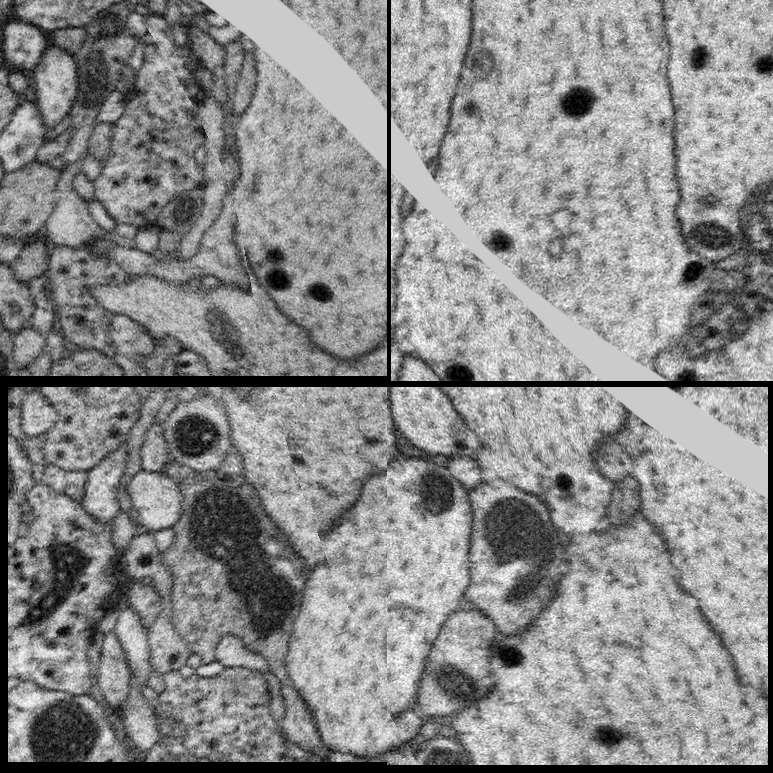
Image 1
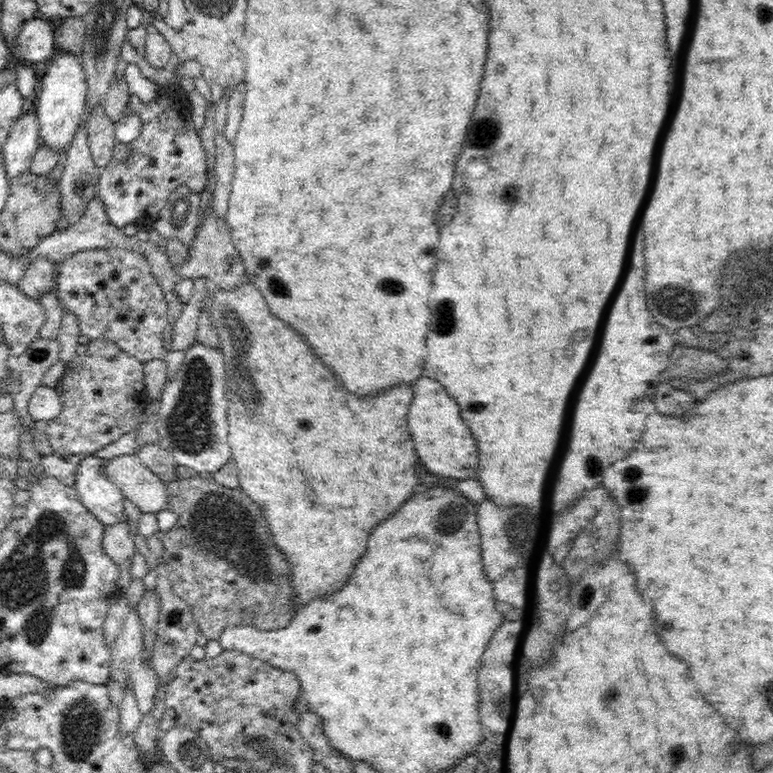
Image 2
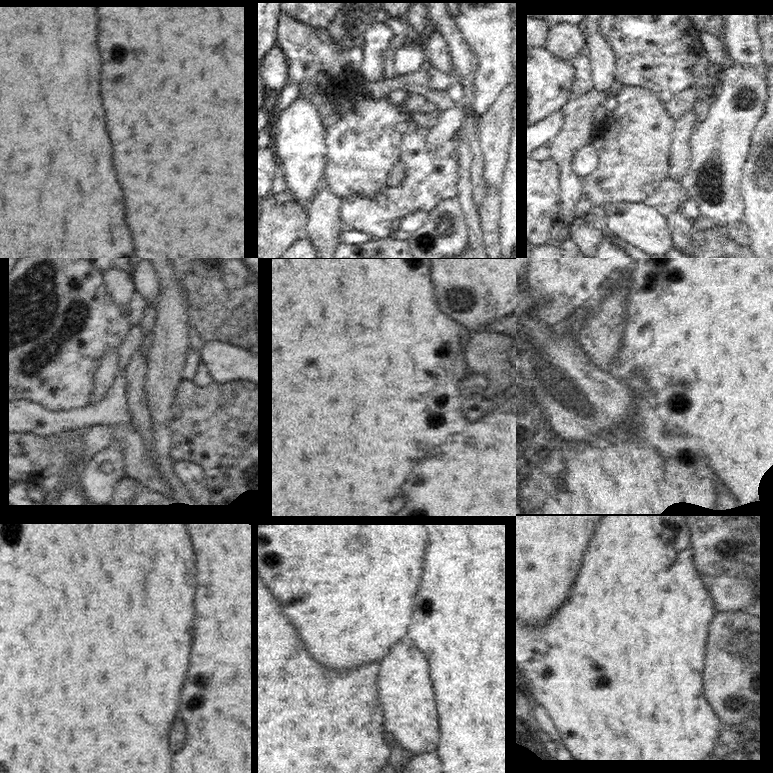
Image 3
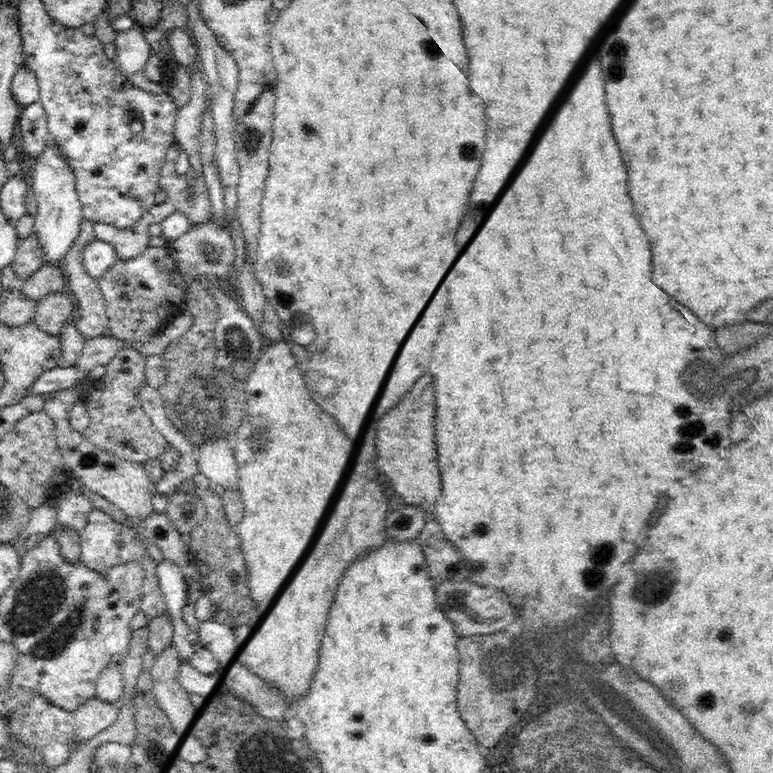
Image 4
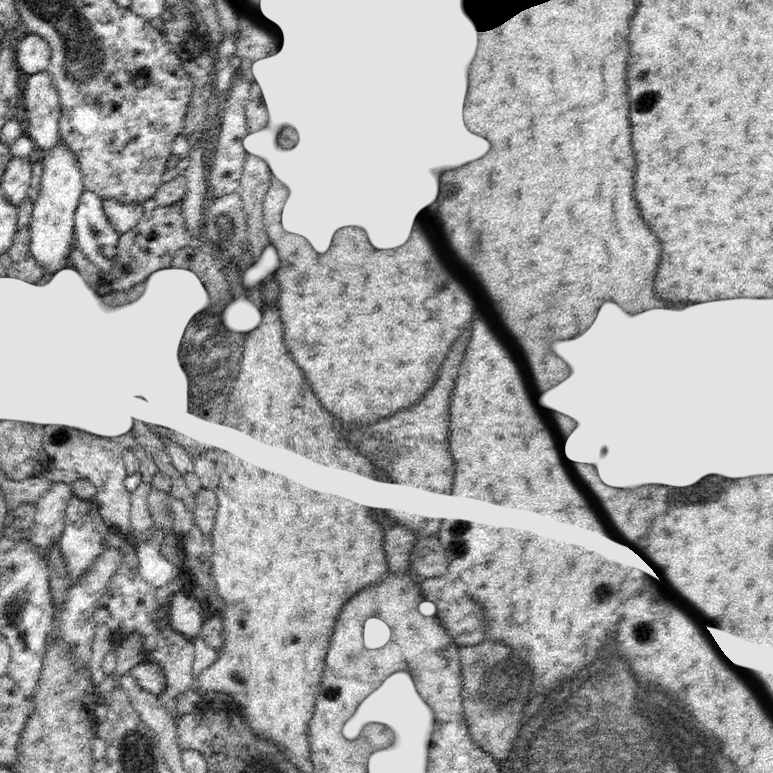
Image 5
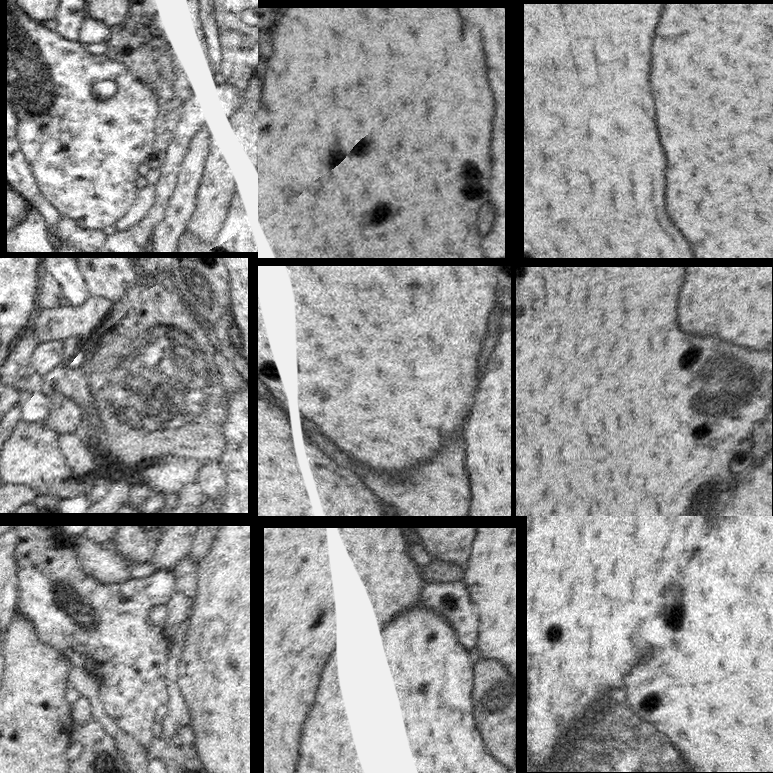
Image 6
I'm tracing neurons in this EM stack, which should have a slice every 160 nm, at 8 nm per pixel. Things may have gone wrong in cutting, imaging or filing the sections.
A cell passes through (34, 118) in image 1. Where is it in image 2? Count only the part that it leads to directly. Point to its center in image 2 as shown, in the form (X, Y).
(19, 150)

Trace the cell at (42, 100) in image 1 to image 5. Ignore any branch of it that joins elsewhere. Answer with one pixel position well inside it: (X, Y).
(52, 222)

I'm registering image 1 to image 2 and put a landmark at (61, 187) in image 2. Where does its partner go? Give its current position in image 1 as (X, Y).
(50, 190)

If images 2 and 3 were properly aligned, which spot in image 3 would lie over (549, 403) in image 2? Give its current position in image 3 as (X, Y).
(290, 390)

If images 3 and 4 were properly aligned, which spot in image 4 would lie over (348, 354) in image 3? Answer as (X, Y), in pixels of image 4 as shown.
(592, 359)

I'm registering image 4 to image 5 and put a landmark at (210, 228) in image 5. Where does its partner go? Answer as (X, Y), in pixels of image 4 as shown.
(210, 272)

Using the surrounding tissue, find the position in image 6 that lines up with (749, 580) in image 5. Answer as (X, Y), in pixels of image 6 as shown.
(762, 577)

